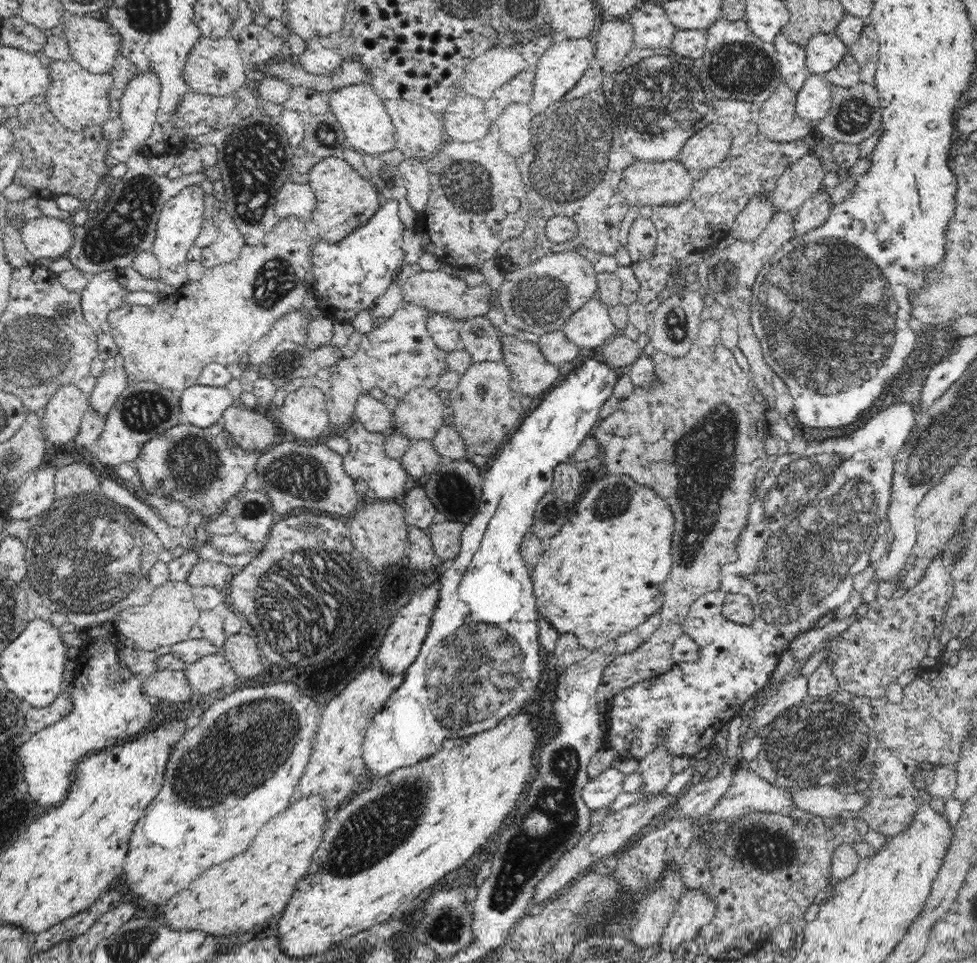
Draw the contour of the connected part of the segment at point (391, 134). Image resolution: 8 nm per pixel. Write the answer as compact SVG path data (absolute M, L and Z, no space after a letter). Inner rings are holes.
M360 84L344 86L328 94L330 110L342 125L345 139L354 150L363 154L378 156L396 149L397 137L395 126L388 115L383 99L376 94L370 85Z

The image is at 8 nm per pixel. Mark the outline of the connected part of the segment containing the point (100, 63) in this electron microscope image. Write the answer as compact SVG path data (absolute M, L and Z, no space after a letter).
M67 13L63 16L63 26L65 27L63 36L69 48L71 48L72 60L94 74L110 72L117 56L121 54L123 38L108 20L96 15L87 16Z

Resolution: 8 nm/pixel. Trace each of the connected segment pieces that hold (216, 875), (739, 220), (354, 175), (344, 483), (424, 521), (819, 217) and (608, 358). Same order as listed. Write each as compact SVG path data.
M310 796L292 804L278 820L270 820L260 828L246 852L224 864L212 866L188 888L168 900L164 910L167 926L180 932L202 930L218 938L246 932L264 924L270 916L280 914L288 904L296 882L306 876L312 864L312 856L318 850L326 826L324 814L322 796Z
M754 197L738 214L733 228L728 232L728 238L732 241L753 241L770 224L773 216L772 200Z
M337 157L324 158L315 164L306 174L308 184L317 198L316 210L312 221L319 230L319 240L337 243L362 228L380 206L380 194L376 187L354 170L344 159Z
M292 442L274 444L257 460L259 488L270 499L278 516L296 508L333 512L346 517L354 514L367 499L356 491L356 480L344 470L343 455L327 444L302 446Z
M414 488L411 492L404 494L400 500L408 525L427 529L433 524L437 510L434 503L427 497L424 489Z
M816 193L810 200L806 201L796 214L794 228L794 237L801 237L814 230L818 230L831 211L831 205L828 201L828 193Z
M625 335L610 338L601 347L602 353L594 352L594 358L608 364L613 370L632 366L643 355L636 341Z

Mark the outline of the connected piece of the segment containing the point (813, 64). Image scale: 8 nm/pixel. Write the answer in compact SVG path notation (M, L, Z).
M835 32L815 34L805 46L807 69L824 76L843 61L847 46Z

